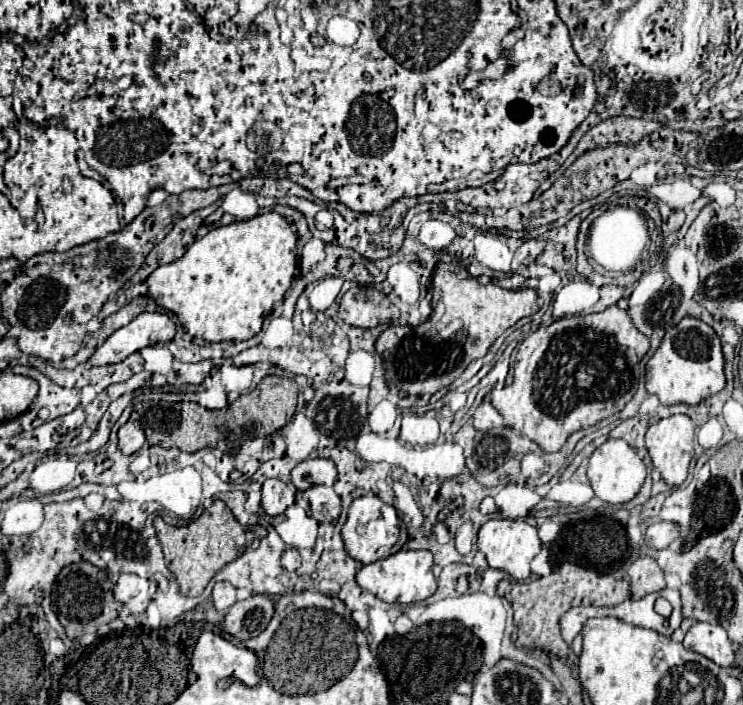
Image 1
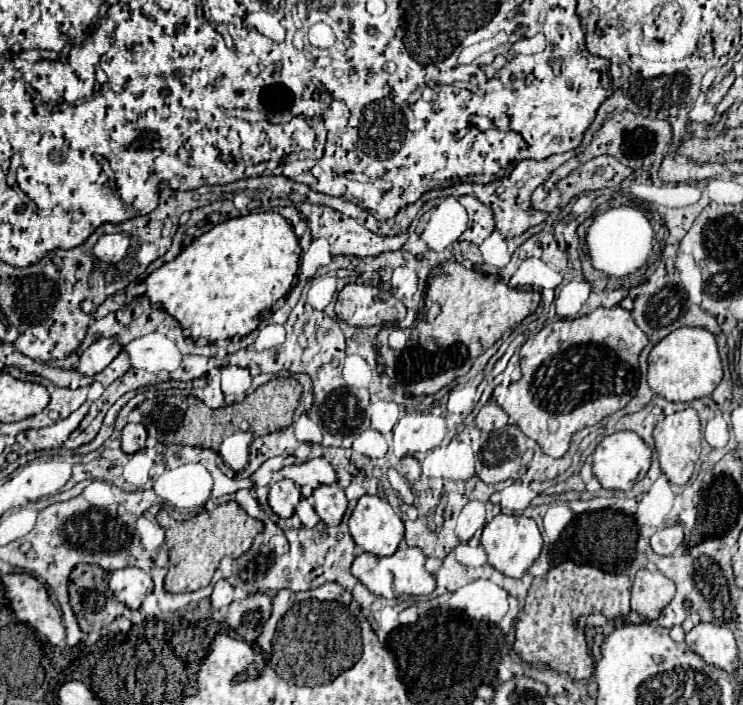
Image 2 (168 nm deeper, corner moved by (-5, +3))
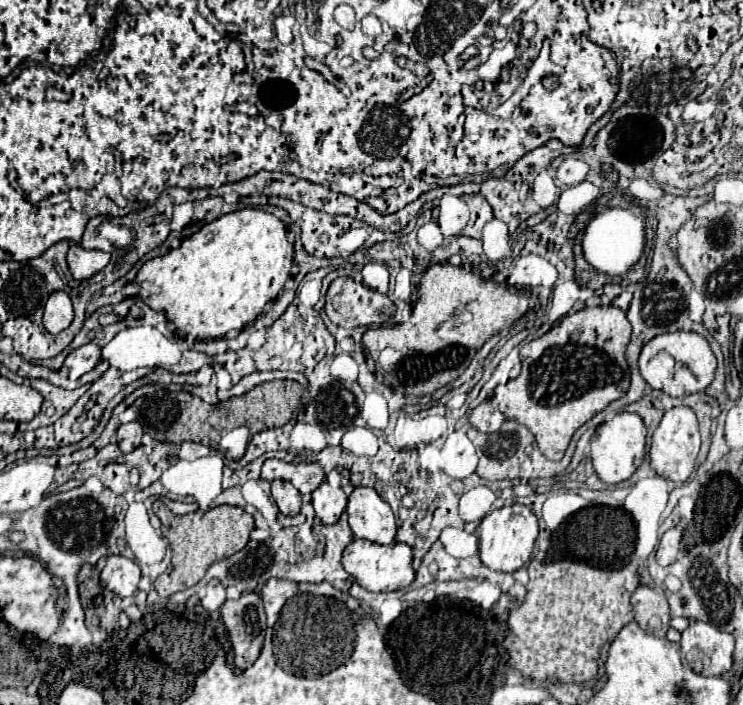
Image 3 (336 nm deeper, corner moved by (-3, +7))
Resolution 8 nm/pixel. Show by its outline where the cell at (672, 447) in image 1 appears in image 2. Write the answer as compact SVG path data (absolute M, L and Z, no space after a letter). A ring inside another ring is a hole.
M687 407L683 411L667 415L663 421L657 423L653 437L655 437L655 451L659 457L661 471L665 473L665 477L671 483L685 485L691 479L693 469L695 469L695 461L699 459L699 453L701 453L701 429L699 429L697 411Z

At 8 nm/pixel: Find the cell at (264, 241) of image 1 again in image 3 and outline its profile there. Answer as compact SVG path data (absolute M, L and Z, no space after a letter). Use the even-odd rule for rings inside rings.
M241 209L223 215L213 223L207 223L201 231L185 239L181 247L171 249L167 255L143 263L135 283L139 285L139 297L151 309L165 313L165 317L177 329L195 339L211 339L223 337L231 329L243 329L249 321L255 321L263 307L283 289L285 281L289 279L291 265L293 245L287 241L285 225L267 211Z

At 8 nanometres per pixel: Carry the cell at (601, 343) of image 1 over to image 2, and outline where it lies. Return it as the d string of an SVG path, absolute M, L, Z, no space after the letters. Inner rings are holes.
M599 307L579 319L559 319L545 325L521 347L523 377L509 387L493 391L495 401L527 437L535 439L549 457L563 457L571 437L583 427L623 409L639 385L639 353L647 335L623 307Z

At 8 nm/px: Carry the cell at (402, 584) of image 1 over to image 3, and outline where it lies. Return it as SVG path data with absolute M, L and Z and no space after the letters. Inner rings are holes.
M355 539L343 551L343 567L353 579L365 587L367 591L399 591L413 583L415 569L411 565L413 549L407 543L391 543L391 545L377 545L365 539Z

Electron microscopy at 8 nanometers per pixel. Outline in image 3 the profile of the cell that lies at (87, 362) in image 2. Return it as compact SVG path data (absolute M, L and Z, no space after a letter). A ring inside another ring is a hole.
M83 345L69 353L65 359L65 369L71 381L79 379L83 373L89 373L101 361L101 345Z

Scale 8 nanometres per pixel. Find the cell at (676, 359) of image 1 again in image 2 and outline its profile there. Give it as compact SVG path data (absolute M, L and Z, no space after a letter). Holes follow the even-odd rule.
M681 327L659 341L647 359L649 387L669 401L693 401L707 397L723 379L715 335L699 327Z

